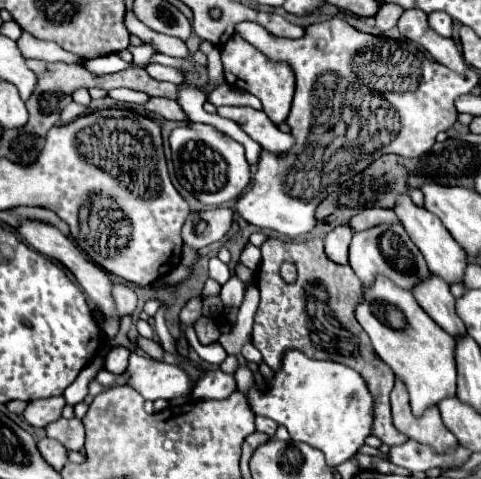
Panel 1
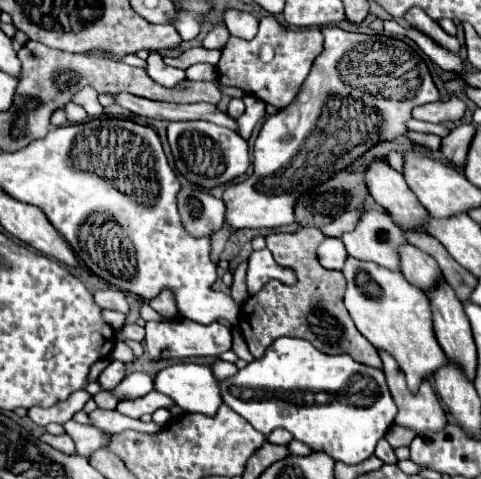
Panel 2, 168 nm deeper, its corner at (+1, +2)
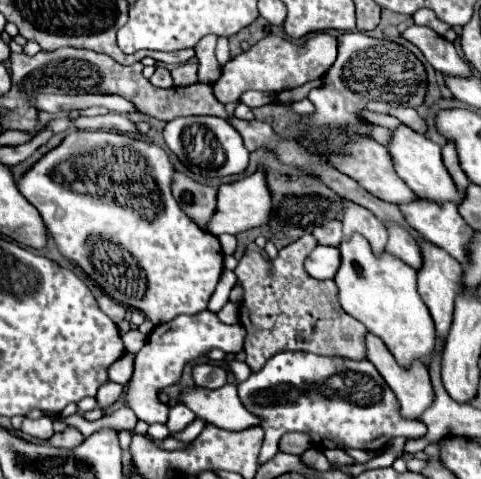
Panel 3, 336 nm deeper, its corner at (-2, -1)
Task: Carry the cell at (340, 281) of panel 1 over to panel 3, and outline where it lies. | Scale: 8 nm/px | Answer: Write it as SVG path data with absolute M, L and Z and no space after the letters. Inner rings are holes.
M304 234L296 242L284 246L274 262L268 262L260 250L246 252L238 262L234 274L244 288L240 324L246 328L244 352L252 372L282 350L366 360L366 328L342 310L336 282L316 280L304 270L304 260L316 244L318 240L312 234Z

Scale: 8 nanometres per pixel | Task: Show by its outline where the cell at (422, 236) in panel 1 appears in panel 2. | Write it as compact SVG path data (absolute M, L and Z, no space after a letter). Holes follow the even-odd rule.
M373 161L367 167L365 181L373 199L385 211L389 211L389 215L395 219L397 225L423 227L427 211L423 209L423 205L419 205L415 193L411 193L409 185L405 183L405 177L399 171L391 169L387 161Z

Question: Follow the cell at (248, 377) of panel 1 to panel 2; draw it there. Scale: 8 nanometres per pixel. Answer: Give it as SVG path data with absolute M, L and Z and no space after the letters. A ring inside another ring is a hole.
M217 359L217 361L211 363L211 371L213 371L213 375L215 375L217 381L225 381L225 379L229 379L229 377L233 377L237 373L237 367L233 363Z

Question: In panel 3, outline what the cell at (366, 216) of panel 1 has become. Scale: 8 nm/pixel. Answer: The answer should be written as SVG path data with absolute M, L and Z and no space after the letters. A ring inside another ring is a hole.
M330 220L330 222L314 228L312 234L318 238L318 244L340 246L342 244L342 222L340 220Z

